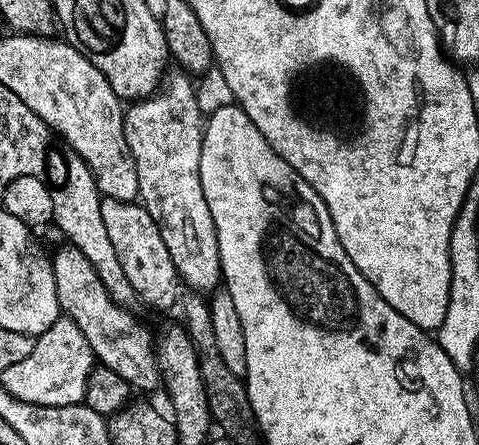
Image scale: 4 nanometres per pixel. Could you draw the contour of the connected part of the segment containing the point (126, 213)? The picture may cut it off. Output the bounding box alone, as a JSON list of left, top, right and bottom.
[101,199,179,308]

